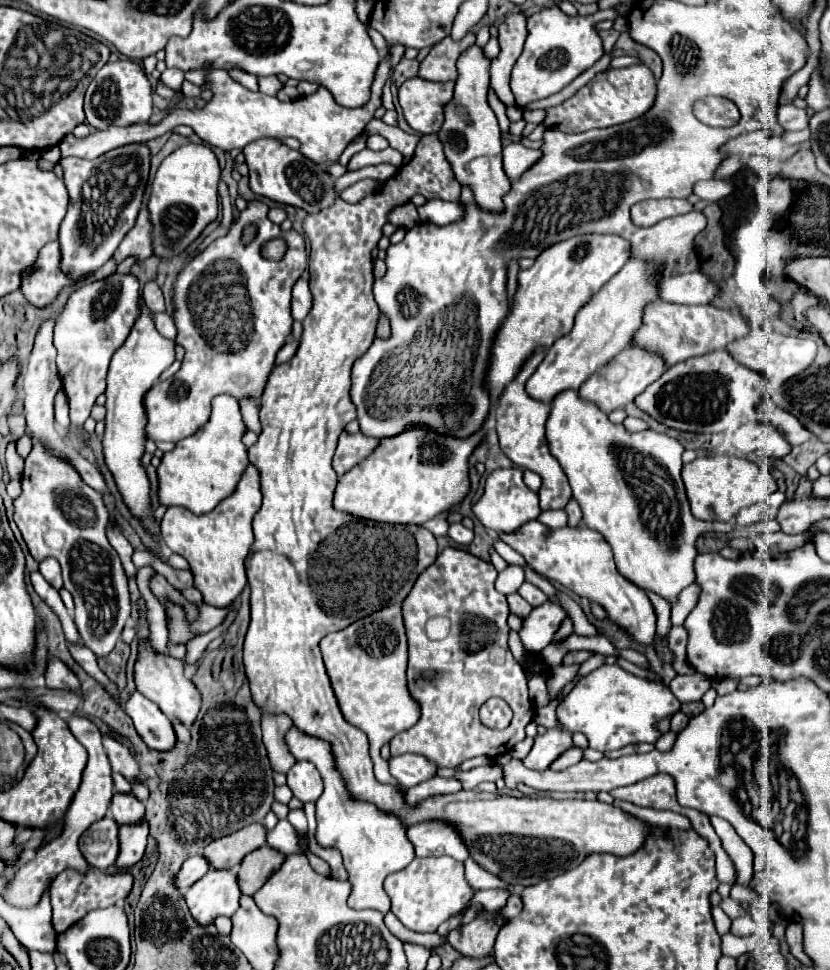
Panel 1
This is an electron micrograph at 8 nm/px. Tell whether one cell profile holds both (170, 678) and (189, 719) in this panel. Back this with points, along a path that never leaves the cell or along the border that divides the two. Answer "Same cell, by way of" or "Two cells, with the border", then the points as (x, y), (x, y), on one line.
Same cell, by way of (179, 697)

